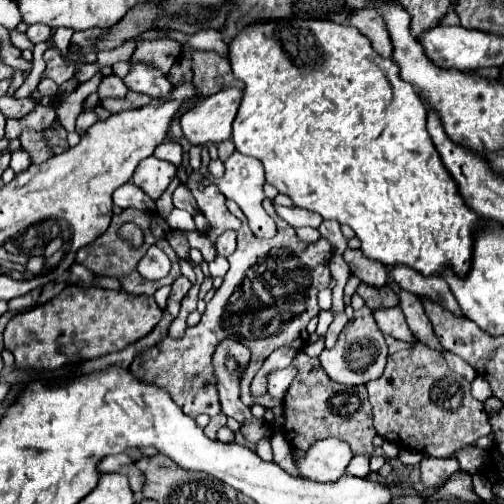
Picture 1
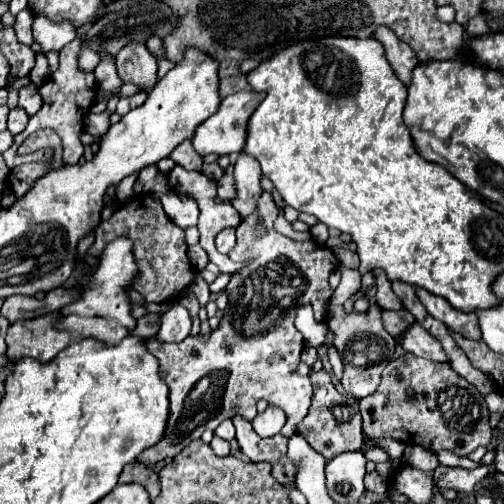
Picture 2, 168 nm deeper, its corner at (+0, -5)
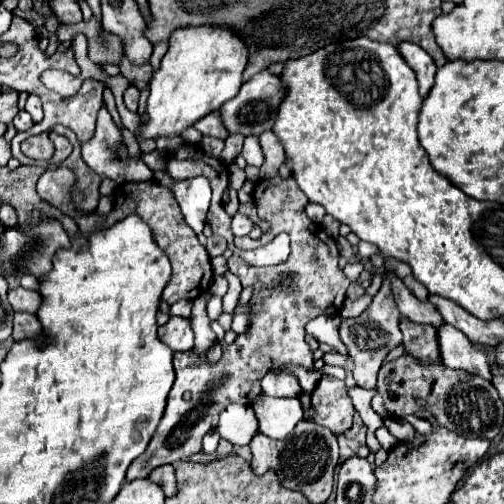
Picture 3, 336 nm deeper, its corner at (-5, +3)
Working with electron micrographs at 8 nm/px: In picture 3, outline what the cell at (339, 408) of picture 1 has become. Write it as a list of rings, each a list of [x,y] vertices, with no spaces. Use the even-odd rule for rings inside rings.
[[[323,374],[311,394],[311,404],[317,410],[317,422],[325,422],[325,426],[337,424],[337,434],[345,434],[351,428],[355,408],[343,380]]]

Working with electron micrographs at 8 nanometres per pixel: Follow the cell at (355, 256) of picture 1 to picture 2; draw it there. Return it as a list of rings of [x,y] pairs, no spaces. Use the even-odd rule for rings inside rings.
[[[374,268],[372,274],[376,280],[376,302],[378,302],[378,306],[386,308],[386,310],[400,310],[402,304],[400,304],[398,296],[392,292],[390,280],[384,276],[384,272],[380,272],[380,268]]]

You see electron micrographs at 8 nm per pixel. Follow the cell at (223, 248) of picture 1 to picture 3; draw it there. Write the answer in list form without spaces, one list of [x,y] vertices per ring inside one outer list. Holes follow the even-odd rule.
[[[237,212],[237,214],[235,214],[233,224],[231,224],[231,228],[233,228],[233,234],[235,234],[235,236],[247,236],[247,234],[253,230],[253,226],[255,226],[255,222],[253,222],[249,216],[241,214],[241,212]]]

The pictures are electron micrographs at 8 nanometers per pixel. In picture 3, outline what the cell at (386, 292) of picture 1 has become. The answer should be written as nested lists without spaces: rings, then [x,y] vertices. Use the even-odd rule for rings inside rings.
[[[403,320],[401,332],[403,332],[405,352],[411,354],[419,364],[429,364],[429,362],[441,364],[437,330],[433,326],[421,326],[421,324]]]

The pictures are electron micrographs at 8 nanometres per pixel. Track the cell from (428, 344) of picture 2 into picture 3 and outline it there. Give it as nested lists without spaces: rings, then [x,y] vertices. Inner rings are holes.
[[[449,324],[445,328],[439,328],[439,348],[441,348],[443,364],[447,368],[465,370],[485,380],[493,378],[487,354],[481,348],[477,348],[473,342],[469,342],[469,338],[463,336],[457,328]]]

